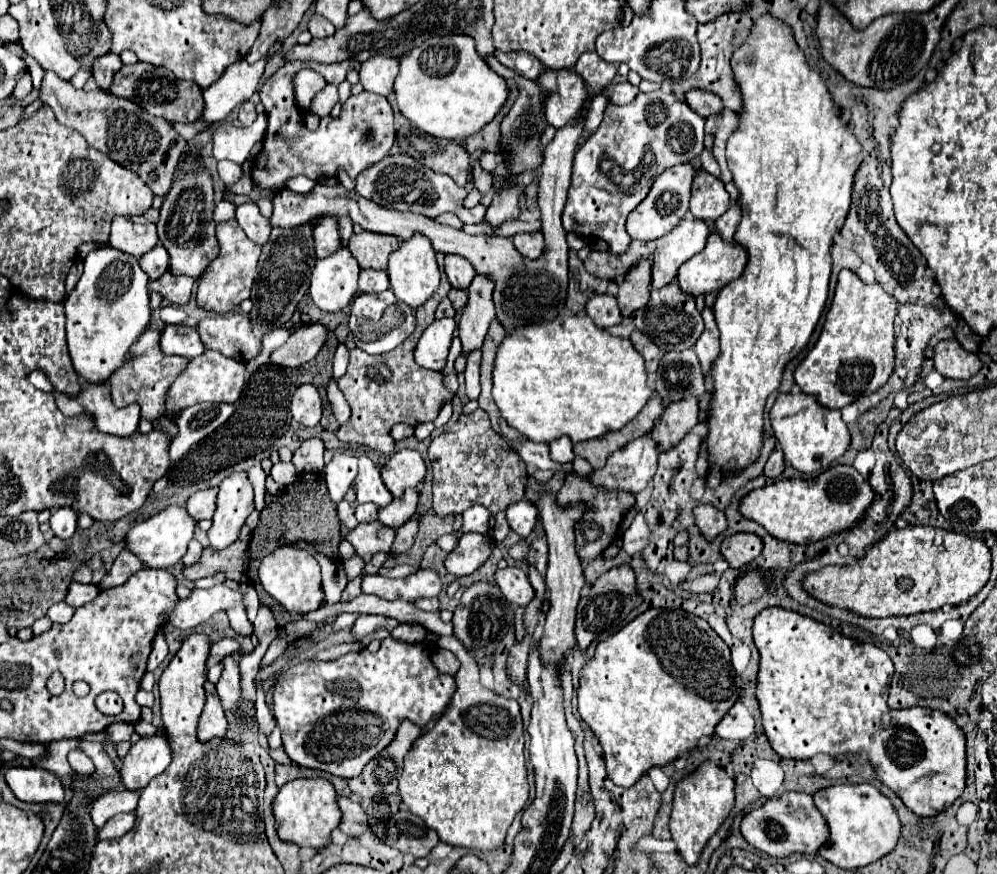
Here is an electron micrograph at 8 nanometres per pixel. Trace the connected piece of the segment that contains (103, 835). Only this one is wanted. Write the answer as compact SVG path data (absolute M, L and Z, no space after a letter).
M119 813L115 817L111 817L103 829L99 829L99 839L107 839L107 837L121 837L125 835L135 823L135 813Z

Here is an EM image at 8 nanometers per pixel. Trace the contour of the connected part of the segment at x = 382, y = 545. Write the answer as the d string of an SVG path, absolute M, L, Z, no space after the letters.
M379 521L359 523L355 529L347 531L343 535L343 539L347 539L355 547L357 555L367 557L367 555L375 555L379 551L391 551L391 543L395 539L395 529L383 527Z

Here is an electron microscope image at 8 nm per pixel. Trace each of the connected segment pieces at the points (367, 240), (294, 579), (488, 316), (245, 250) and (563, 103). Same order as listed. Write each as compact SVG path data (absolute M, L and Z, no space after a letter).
M361 231L349 239L347 247L351 255L359 261L361 269L387 269L387 257L393 249L399 247L399 239L373 231Z
M279 547L275 553L263 557L261 567L259 567L259 579L261 579L261 585L265 587L265 591L269 591L271 597L275 597L291 613L315 611L325 601L325 591L321 587L319 563L307 551Z
M477 275L469 285L469 301L457 323L463 355L469 355L471 351L481 349L483 345L489 323L495 317L491 293L493 293L493 283L485 275Z
M229 219L217 225L217 241L219 241L219 255L209 263L207 271L203 271L201 275L203 283L199 283L197 287L197 305L203 311L223 315L233 311L237 305L241 305L241 301L249 299L253 279L257 273L261 247L245 235L245 231L239 227L235 219Z
M543 69L537 83L547 91L547 99L543 99L545 117L557 129L575 119L587 103L583 77L571 69Z

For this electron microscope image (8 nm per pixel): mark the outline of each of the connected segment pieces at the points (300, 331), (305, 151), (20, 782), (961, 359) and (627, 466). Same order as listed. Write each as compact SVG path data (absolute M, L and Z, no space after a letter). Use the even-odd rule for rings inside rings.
M321 323L301 325L289 335L285 345L281 345L271 353L269 363L279 367L301 367L319 353L325 337L327 327Z
M291 61L267 79L267 83L261 87L261 103L265 105L269 127L265 135L265 145L257 161L253 163L253 183L259 187L281 191L287 179L295 175L307 175L309 179L317 181L321 177L331 177L331 175L335 177L339 169L344 170L351 179L357 179L361 171L379 163L393 147L393 141L395 141L393 109L385 97L375 95L375 93L351 95L345 101L339 117L325 117L315 131L309 131L303 125L303 119L299 115L301 109L293 103L293 85L291 85L295 71L305 69L305 67L321 73L327 83L339 85L341 81L345 81L347 69L349 67L359 69L361 63L349 61L349 63L325 65L325 63L315 63L315 61L309 61L309 63ZM365 131L375 133L373 139L367 143L363 141Z
M9 767L5 771L7 785L17 799L25 803L63 801L65 789L57 775L43 771L41 767Z
M955 339L939 341L933 349L933 367L951 379L969 379L981 369L977 353L965 351Z
M649 435L633 439L609 455L607 465L595 469L587 479L603 489L639 493L657 471L657 449Z

